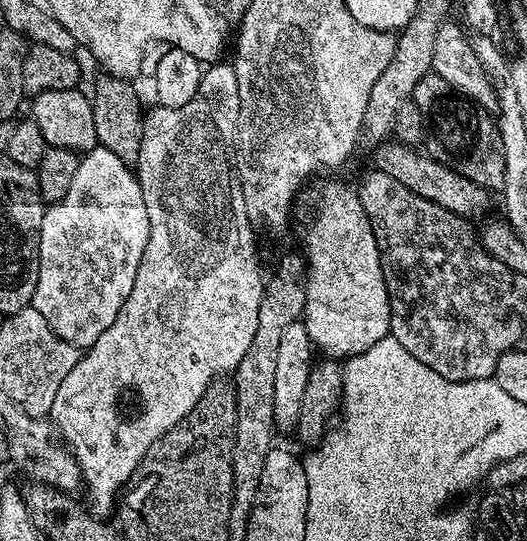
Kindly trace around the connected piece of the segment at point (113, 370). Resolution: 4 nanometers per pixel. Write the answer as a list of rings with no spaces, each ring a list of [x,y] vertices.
[[[219,61],[207,66],[202,72],[200,89],[196,89],[196,97],[188,101],[188,105],[164,107],[154,105],[145,112],[143,121],[143,141],[140,144],[140,155],[136,164],[138,184],[144,193],[144,209],[148,209],[148,245],[144,245],[144,257],[140,261],[140,269],[136,269],[136,282],[132,284],[132,293],[128,293],[128,301],[116,313],[116,321],[96,337],[91,347],[79,354],[76,365],[72,365],[72,373],[60,381],[60,389],[56,389],[56,397],[52,401],[49,418],[52,420],[61,440],[70,448],[82,470],[84,491],[90,494],[89,506],[93,514],[106,517],[115,510],[116,500],[120,492],[129,484],[134,470],[140,465],[148,449],[168,429],[172,429],[200,401],[204,389],[219,377],[233,373],[244,353],[248,353],[248,345],[252,345],[252,337],[256,337],[256,321],[260,317],[260,301],[264,286],[264,271],[258,268],[258,247],[254,244],[255,228],[250,222],[250,214],[244,205],[242,186],[238,184],[238,172],[234,169],[234,138],[238,132],[240,117],[240,85],[236,85],[236,73],[229,62]]]

